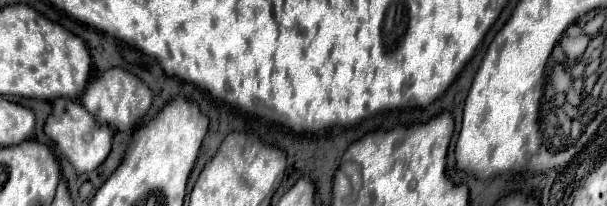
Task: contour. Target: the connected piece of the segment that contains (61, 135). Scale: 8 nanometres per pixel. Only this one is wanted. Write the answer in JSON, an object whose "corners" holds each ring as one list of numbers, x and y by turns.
{"corners":[[58,98,52,104,52,114,46,120,44,132,56,144,60,154,70,160,76,174,86,174,86,172,96,170,106,160,112,146,112,132,100,130,100,126,92,122,92,114,88,114,88,110,80,106,80,102,68,100,68,98]]}

